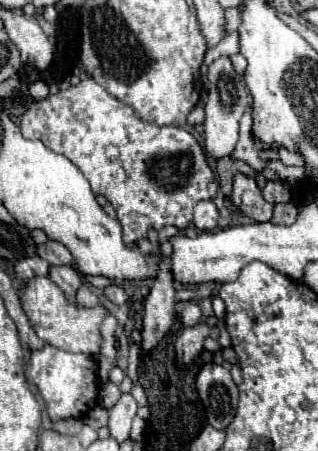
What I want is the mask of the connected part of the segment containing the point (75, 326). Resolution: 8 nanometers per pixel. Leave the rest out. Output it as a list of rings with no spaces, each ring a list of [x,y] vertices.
[[[29,278],[21,282],[21,306],[23,312],[27,314],[35,334],[61,350],[67,352],[85,352],[91,356],[99,354],[99,346],[101,346],[101,320],[109,314],[103,306],[95,306],[95,308],[75,308],[69,304],[69,300],[65,298],[63,290],[53,284],[49,278]]]

